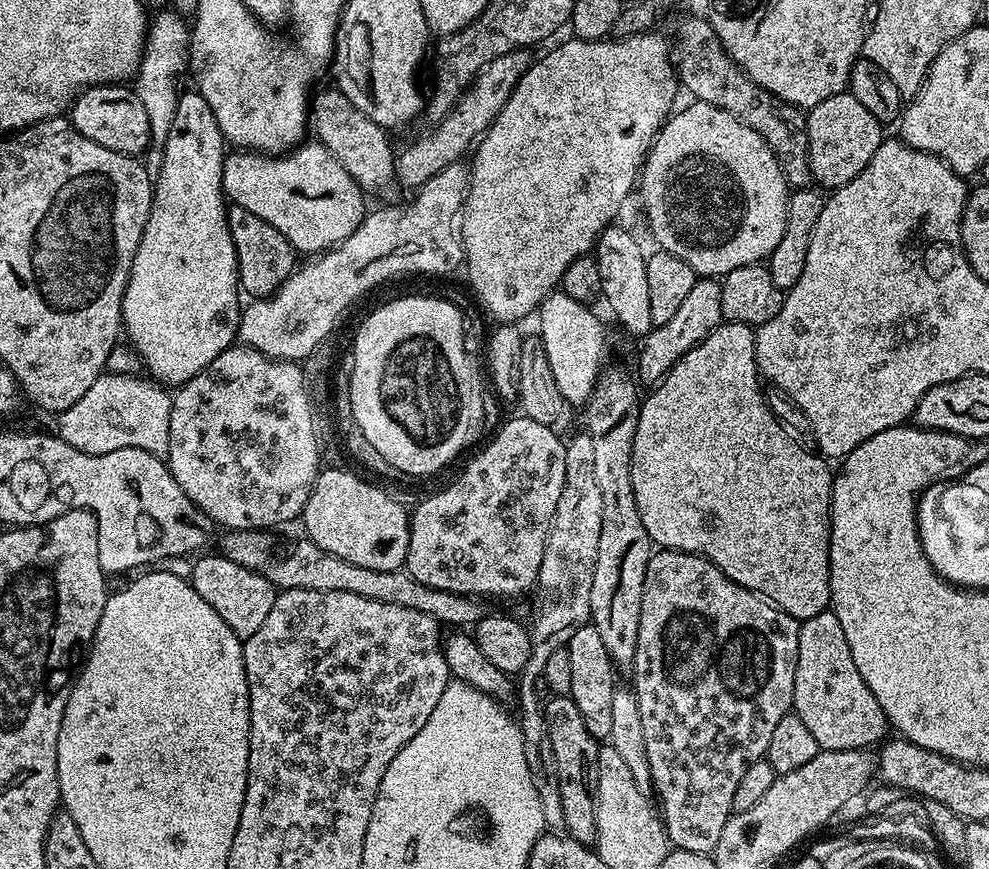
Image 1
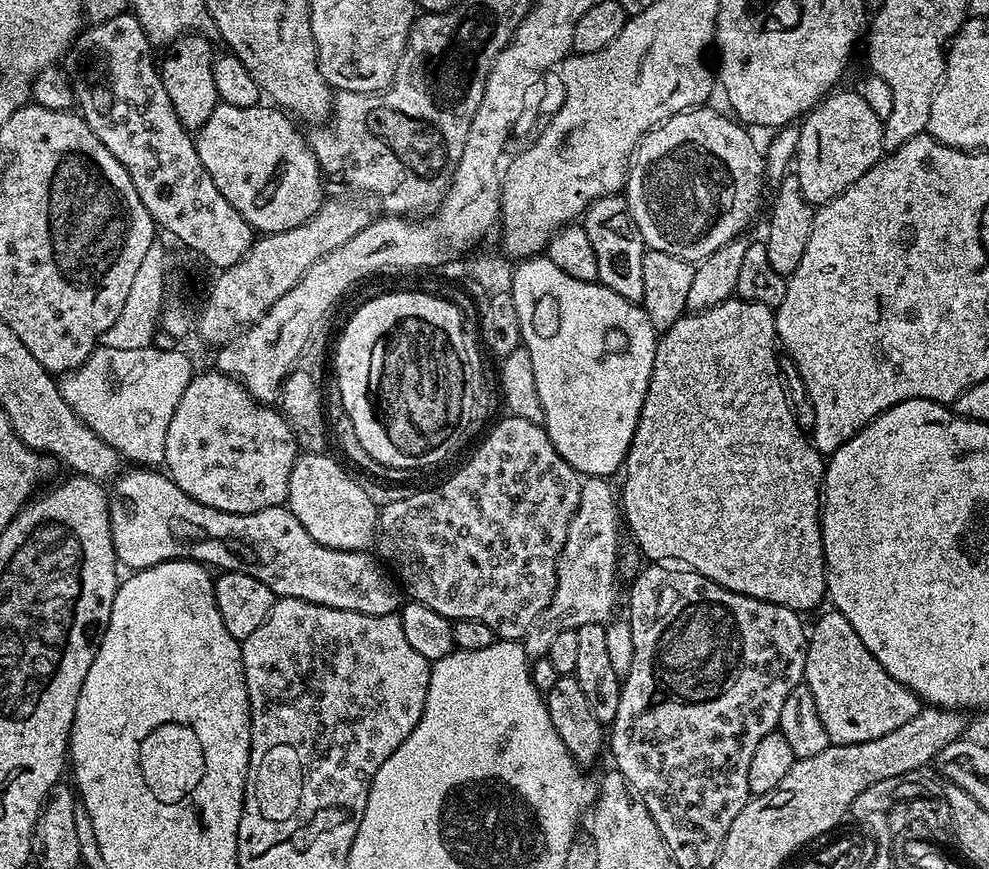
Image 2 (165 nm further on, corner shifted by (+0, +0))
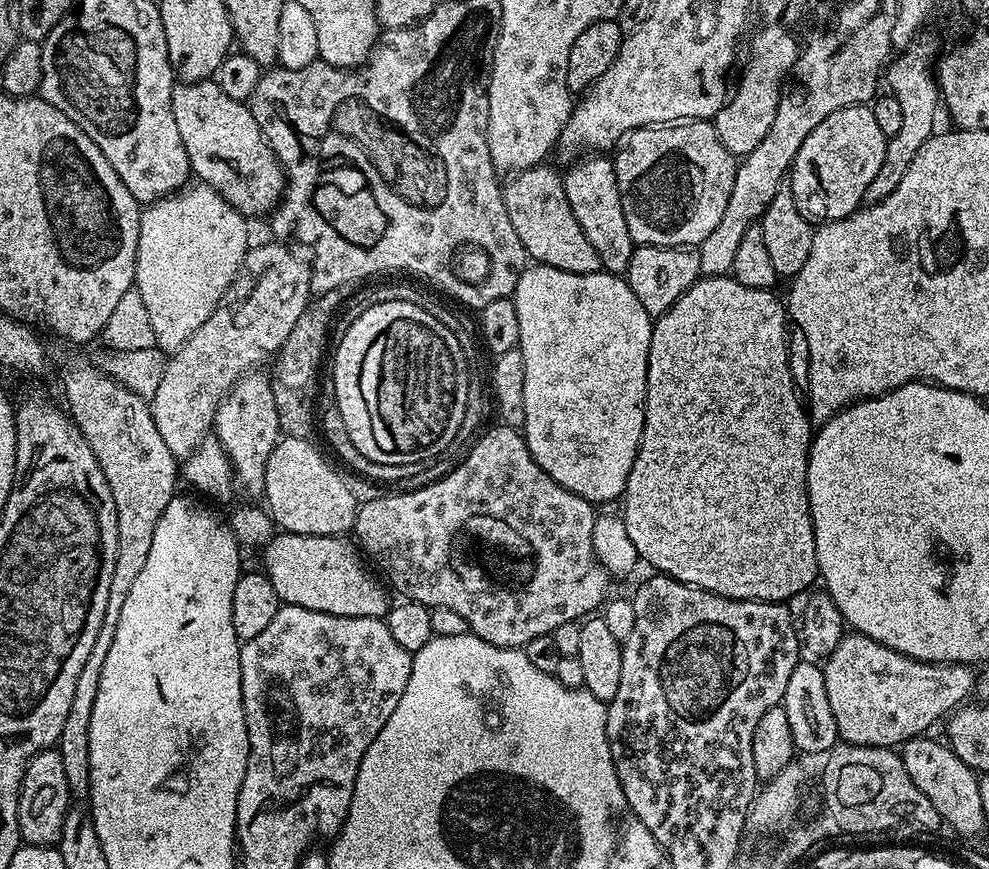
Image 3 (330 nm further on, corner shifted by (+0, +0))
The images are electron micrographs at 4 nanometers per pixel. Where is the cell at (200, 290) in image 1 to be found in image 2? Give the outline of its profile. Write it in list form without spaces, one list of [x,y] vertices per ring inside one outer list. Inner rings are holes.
[[[185,34],[177,38],[167,49],[168,52],[159,61],[162,86],[166,86],[166,95],[174,105],[174,114],[187,132],[197,133],[210,114],[214,114],[216,105],[221,103],[218,90],[214,86],[214,55],[212,44],[204,34]]]

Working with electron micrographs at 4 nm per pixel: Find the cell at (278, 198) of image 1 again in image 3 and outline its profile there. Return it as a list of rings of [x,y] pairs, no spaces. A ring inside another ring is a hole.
[[[215,79],[180,82],[172,90],[172,109],[174,122],[178,122],[178,134],[182,134],[182,146],[186,146],[188,161],[192,167],[191,175],[199,183],[209,184],[234,210],[246,218],[271,213],[280,202],[285,186],[284,171],[274,150],[266,142],[254,114],[243,100],[230,98],[216,84]]]

